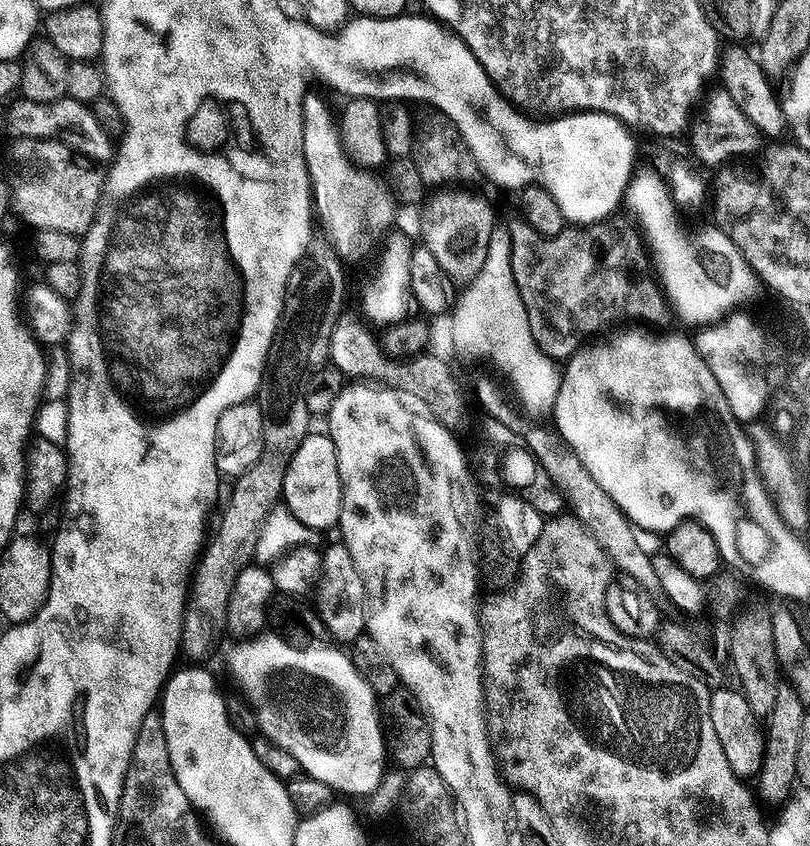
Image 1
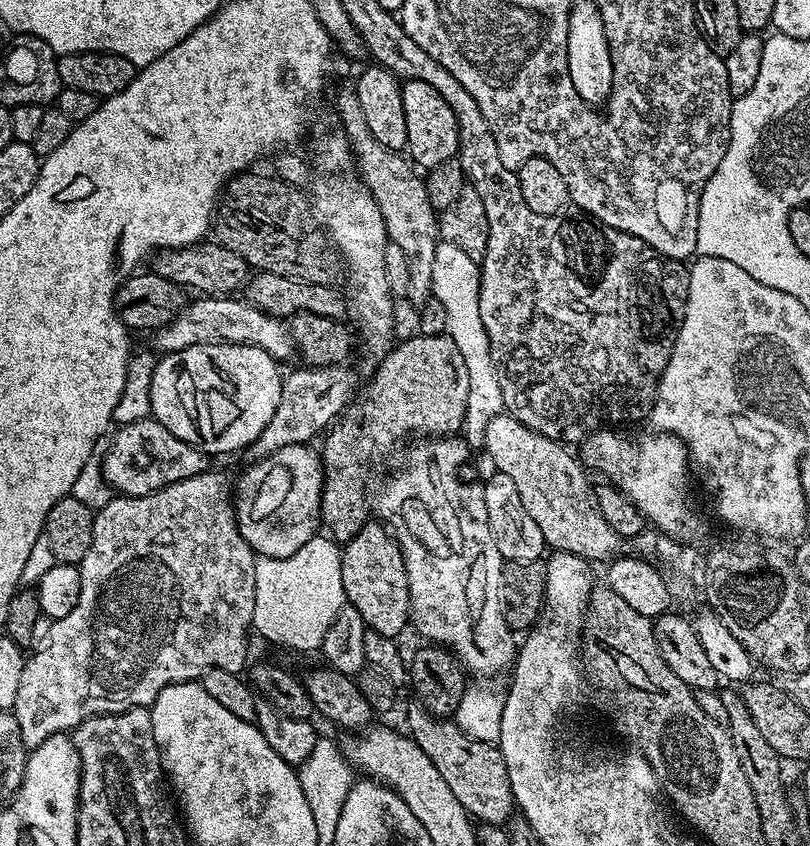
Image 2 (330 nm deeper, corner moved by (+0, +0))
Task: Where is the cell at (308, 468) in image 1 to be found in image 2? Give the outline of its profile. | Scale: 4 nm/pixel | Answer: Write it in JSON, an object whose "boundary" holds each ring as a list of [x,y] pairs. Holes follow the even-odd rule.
{"boundary":[[[307,443],[277,447],[235,481],[236,521],[257,557],[290,558],[317,535],[321,523],[318,452],[312,448]]]}

